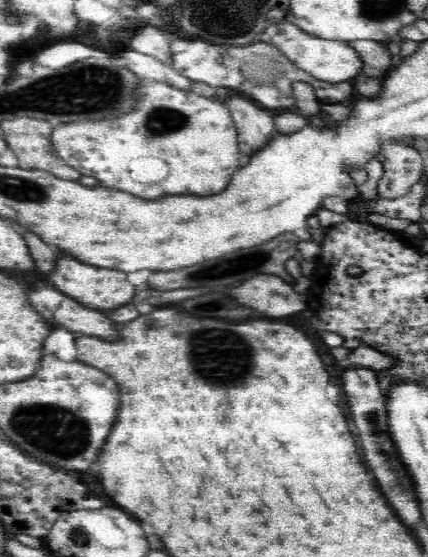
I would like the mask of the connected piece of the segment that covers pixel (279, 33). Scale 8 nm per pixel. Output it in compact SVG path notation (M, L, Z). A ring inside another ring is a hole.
M291 19L267 26L260 35L259 41L275 44L287 58L297 64L299 69L314 75L321 81L343 83L343 81L357 77L363 69L363 60L361 60L361 56L357 55L353 46L349 47L350 43L334 39L321 39L304 33Z

